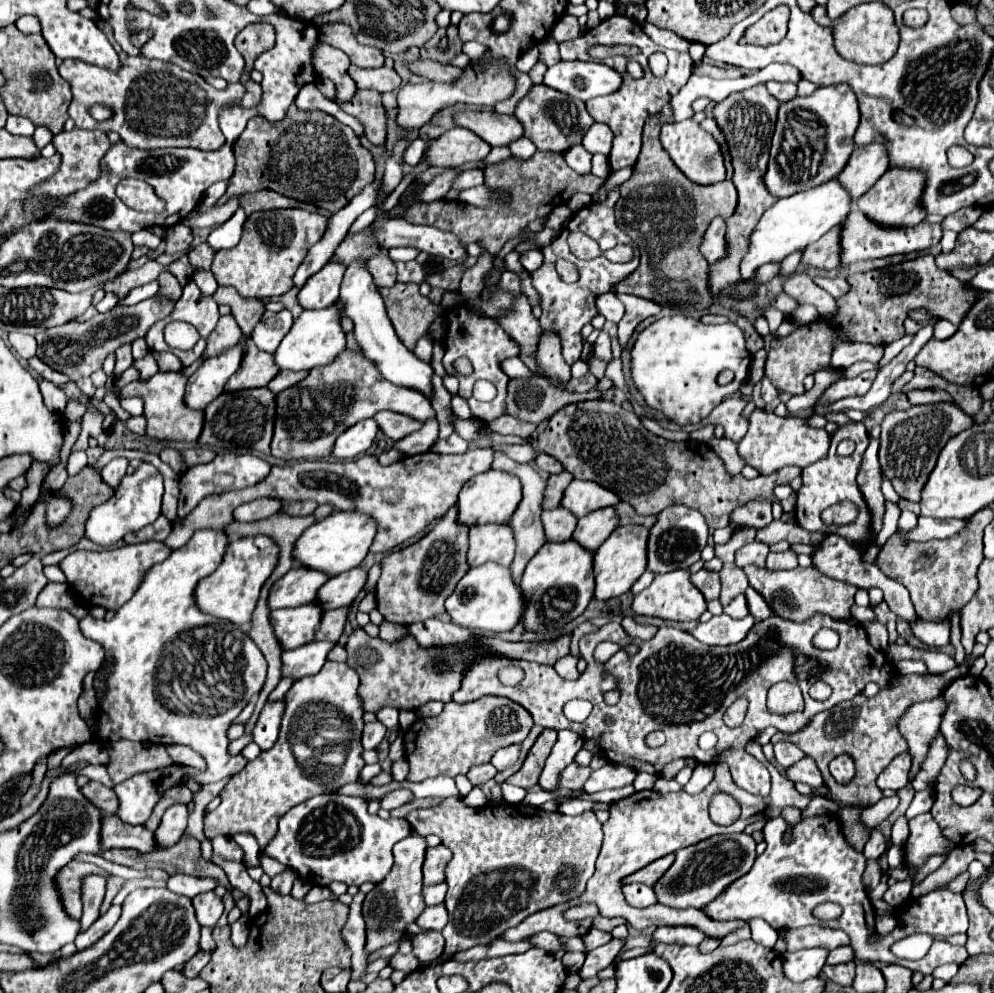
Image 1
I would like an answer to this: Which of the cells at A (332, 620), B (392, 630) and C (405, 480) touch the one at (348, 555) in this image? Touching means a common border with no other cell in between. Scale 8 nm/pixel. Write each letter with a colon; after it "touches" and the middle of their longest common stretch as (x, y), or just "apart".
A: apart
B: apart
C: touches (365, 514)

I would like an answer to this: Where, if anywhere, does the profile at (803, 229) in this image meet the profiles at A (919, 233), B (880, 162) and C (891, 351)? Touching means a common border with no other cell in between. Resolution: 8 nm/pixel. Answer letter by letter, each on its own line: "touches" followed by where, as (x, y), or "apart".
A: touches (847, 215)
B: touches (845, 190)
C: apart

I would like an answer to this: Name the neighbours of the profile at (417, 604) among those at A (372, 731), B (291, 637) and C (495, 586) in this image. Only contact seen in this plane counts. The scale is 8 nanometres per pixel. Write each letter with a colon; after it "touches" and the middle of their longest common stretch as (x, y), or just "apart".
A: apart
B: apart
C: touches (452, 591)

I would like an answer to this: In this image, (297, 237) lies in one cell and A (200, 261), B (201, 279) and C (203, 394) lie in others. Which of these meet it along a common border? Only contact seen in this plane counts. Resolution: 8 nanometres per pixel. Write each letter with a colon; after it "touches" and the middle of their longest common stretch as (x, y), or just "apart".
A: touches (212, 260)
B: touches (214, 277)
C: apart

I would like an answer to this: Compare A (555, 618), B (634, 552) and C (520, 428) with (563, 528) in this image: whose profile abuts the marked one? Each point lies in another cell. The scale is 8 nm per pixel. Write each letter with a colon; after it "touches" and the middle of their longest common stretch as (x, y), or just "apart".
A: touches (558, 542)
B: apart
C: apart

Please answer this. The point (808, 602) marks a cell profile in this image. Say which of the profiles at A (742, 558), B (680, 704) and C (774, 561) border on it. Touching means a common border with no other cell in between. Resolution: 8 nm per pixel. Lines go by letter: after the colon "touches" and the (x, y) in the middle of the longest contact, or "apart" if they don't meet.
A: touches (753, 565)
B: touches (809, 619)
C: touches (779, 569)

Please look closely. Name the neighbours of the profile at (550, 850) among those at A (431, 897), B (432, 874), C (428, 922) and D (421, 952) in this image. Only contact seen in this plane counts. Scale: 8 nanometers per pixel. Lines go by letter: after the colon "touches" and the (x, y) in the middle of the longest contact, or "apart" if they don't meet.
A: touches (446, 890)
B: touches (450, 858)
C: touches (447, 915)
D: touches (444, 941)

